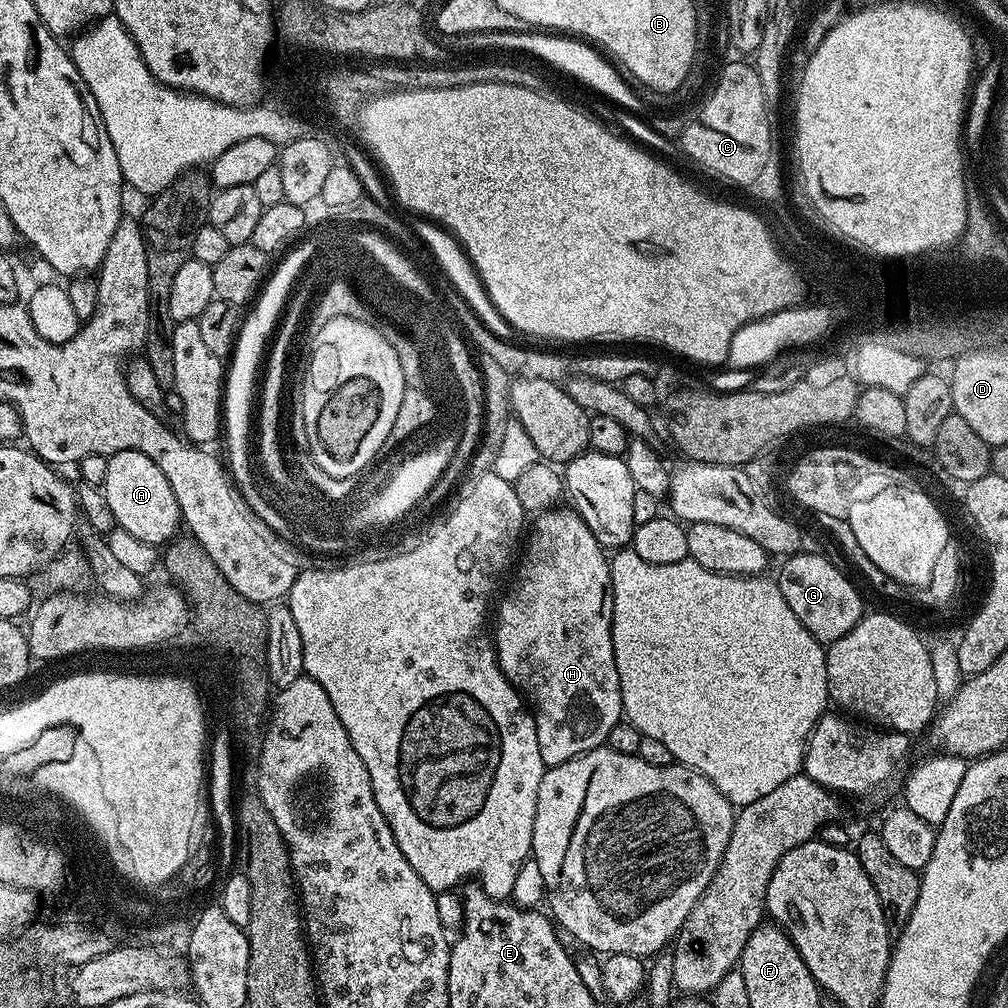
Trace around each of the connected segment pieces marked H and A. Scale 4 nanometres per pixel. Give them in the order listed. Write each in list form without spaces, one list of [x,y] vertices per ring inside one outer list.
[[[557,506],[551,512],[539,513],[535,520],[536,525],[533,528],[531,525],[526,536],[526,543],[522,548],[522,555],[518,560],[520,569],[516,572],[516,581],[513,582],[512,589],[505,594],[500,609],[497,612],[495,609],[494,612],[494,643],[502,674],[506,674],[506,678],[511,682],[513,688],[524,697],[525,701],[530,705],[532,715],[536,717],[538,750],[542,754],[545,769],[550,769],[562,762],[573,760],[576,756],[581,756],[590,750],[601,747],[607,741],[610,730],[614,730],[616,723],[624,716],[624,707],[622,706],[622,690],[618,682],[618,666],[614,662],[612,565],[609,557],[606,555],[605,549],[601,548],[600,543],[594,538],[590,526],[586,526],[586,522],[571,507]]]
[[[122,450],[107,459],[102,491],[116,519],[116,527],[134,534],[134,538],[142,538],[142,542],[157,546],[175,540],[181,531],[182,521],[178,498],[174,498],[174,490],[170,490],[166,474],[162,474],[146,454],[138,454],[138,450]]]

